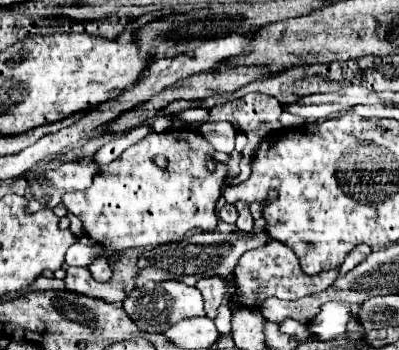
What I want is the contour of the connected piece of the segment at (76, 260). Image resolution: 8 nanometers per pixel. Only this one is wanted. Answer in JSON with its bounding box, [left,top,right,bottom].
[67,237,113,267]

